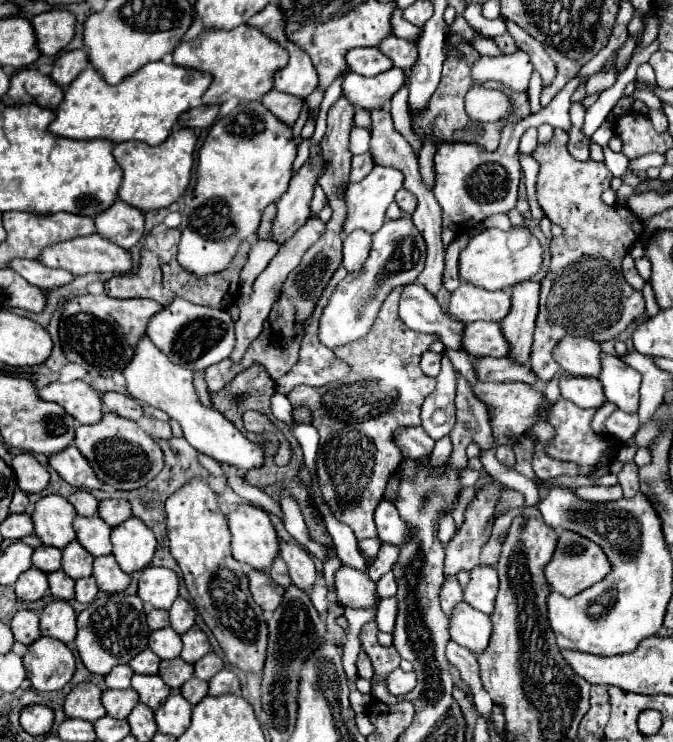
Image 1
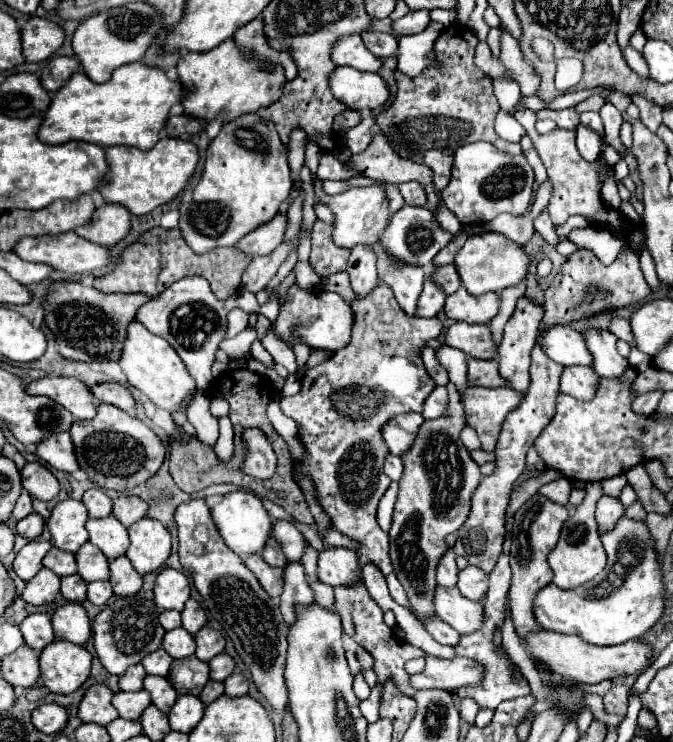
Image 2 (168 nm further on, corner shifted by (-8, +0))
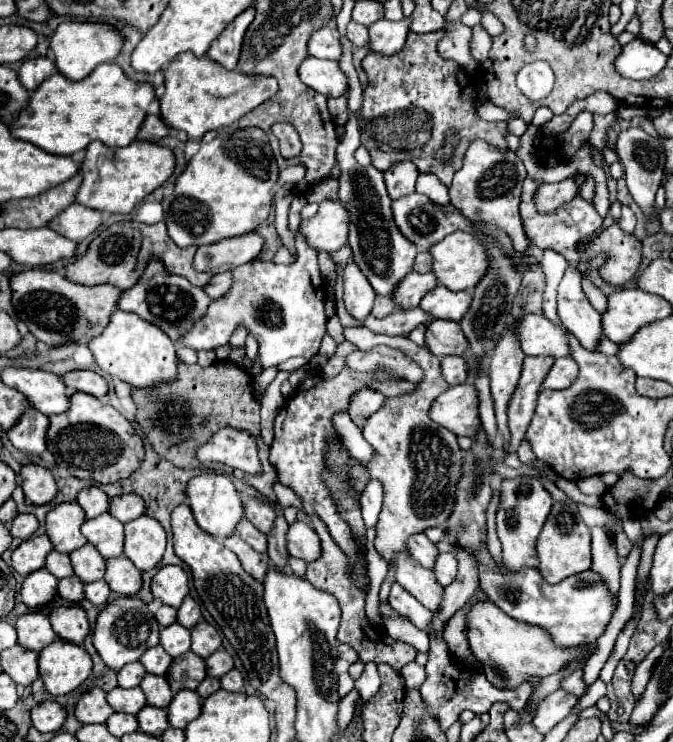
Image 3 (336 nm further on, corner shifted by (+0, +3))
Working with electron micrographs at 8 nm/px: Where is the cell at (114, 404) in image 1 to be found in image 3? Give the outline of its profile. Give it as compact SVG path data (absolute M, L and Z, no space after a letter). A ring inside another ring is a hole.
M76 369L76 371L68 371L60 377L64 381L66 387L74 389L74 391L82 391L94 397L106 397L108 393L108 383L102 375L98 375L96 371L88 371L88 369Z

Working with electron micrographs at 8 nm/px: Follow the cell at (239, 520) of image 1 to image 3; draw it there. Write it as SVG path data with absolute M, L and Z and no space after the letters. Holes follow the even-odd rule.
M202 473L198 477L192 477L186 485L186 495L188 495L190 509L194 513L196 523L200 525L200 529L214 535L216 539L224 539L234 533L234 527L240 521L244 507L242 507L242 499L240 499L236 487L232 485L232 481L226 475Z

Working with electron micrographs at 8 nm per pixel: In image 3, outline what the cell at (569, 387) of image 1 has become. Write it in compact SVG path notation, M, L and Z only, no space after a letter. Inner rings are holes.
M560 357L550 367L550 373L542 381L542 389L566 389L578 375L578 365L572 357Z

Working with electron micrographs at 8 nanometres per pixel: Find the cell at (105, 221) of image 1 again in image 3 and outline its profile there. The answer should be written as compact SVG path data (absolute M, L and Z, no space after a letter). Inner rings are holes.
M76 203L76 205L66 207L66 211L62 211L60 217L54 217L54 221L50 221L50 225L46 225L46 227L50 227L52 231L64 235L66 239L72 239L72 241L80 243L82 239L86 239L90 233L94 233L94 231L100 227L102 217L104 217L104 215L102 215L100 211L94 211L94 209L88 209L88 207L82 207L82 205Z

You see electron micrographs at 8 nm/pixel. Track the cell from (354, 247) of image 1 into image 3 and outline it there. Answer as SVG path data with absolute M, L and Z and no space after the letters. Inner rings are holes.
M348 263L344 269L344 305L356 319L358 327L364 327L364 319L370 315L376 293L356 263Z

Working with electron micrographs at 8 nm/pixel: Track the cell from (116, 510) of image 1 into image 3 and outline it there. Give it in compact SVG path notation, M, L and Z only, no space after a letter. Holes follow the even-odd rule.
M118 495L110 499L110 515L114 515L118 521L128 523L132 519L138 519L144 515L144 499L140 495Z

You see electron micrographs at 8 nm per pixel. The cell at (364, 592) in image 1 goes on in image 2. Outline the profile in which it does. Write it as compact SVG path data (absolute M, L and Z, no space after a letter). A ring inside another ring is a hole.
M326 548L318 554L318 576L328 586L350 586L362 582L358 556L346 548Z

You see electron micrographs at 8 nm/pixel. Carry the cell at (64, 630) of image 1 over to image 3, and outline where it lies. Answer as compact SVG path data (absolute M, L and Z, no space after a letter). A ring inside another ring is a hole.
M80 605L56 607L50 613L50 623L58 637L62 637L64 641L70 641L74 645L82 645L86 635L90 633L90 623L88 623L86 611Z

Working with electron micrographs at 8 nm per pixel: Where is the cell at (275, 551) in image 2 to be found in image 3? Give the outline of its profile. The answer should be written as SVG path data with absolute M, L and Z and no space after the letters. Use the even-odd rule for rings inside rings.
M242 517L242 521L238 521L238 529L236 533L256 551L264 553L266 551L266 535L262 531L258 531L254 525L250 525L250 521L246 521L246 517Z

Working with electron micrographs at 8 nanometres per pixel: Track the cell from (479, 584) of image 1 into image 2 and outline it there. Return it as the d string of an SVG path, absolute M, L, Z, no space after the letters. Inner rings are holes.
M468 566L460 572L458 586L456 586L468 600L482 602L482 596L488 592L488 574L484 574L480 568Z

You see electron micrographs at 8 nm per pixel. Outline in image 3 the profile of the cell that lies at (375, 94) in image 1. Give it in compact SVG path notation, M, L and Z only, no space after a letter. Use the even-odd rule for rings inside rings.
M308 55L306 61L302 61L302 67L298 69L298 73L304 85L308 85L310 89L326 97L340 97L348 93L346 75L340 71L336 61L316 59Z

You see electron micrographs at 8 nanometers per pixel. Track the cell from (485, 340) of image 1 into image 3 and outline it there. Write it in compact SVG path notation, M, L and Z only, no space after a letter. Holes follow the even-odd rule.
M430 321L426 327L426 349L436 357L466 355L468 341L456 321Z

